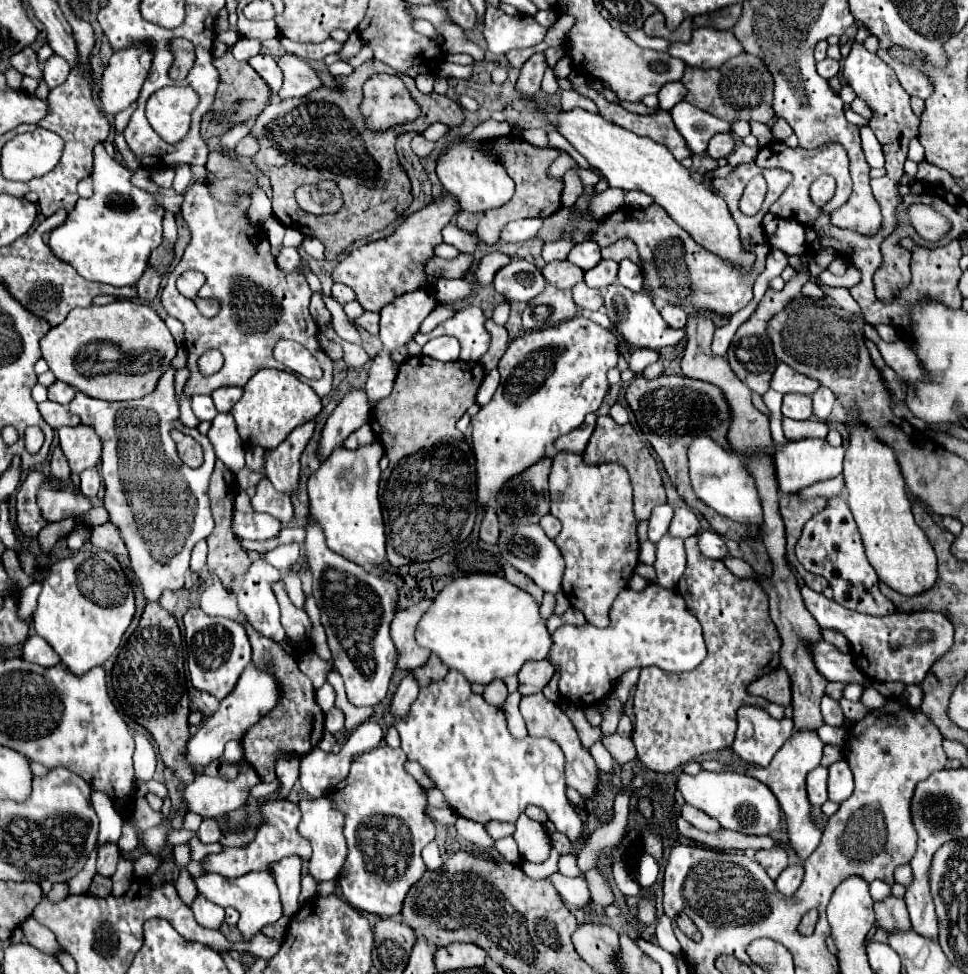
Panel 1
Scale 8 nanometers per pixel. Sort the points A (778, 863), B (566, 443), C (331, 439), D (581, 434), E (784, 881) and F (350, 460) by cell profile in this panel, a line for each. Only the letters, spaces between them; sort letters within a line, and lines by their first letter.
A
B D
C
E
F

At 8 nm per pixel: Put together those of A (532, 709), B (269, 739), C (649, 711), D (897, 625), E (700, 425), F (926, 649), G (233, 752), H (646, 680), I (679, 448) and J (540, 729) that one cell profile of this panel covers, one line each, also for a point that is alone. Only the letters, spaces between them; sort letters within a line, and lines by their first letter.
A J
B
C H
D F
E I
G

